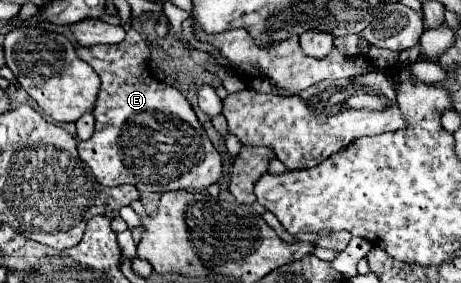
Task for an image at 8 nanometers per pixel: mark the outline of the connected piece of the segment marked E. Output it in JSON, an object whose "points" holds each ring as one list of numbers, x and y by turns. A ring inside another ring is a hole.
{"points":[[128,29,126,39,118,45,94,45,94,47,76,47,76,53,86,61,100,77,100,95,94,107,96,131,92,139,78,143,78,153,82,161,94,171,96,179,106,187,116,187,130,183,138,191,148,193,166,193,166,191,198,191,216,183,222,175,220,153,210,143,204,127,200,125,188,99,174,87,158,81,150,71,150,49,148,43,140,37,138,31]]}

